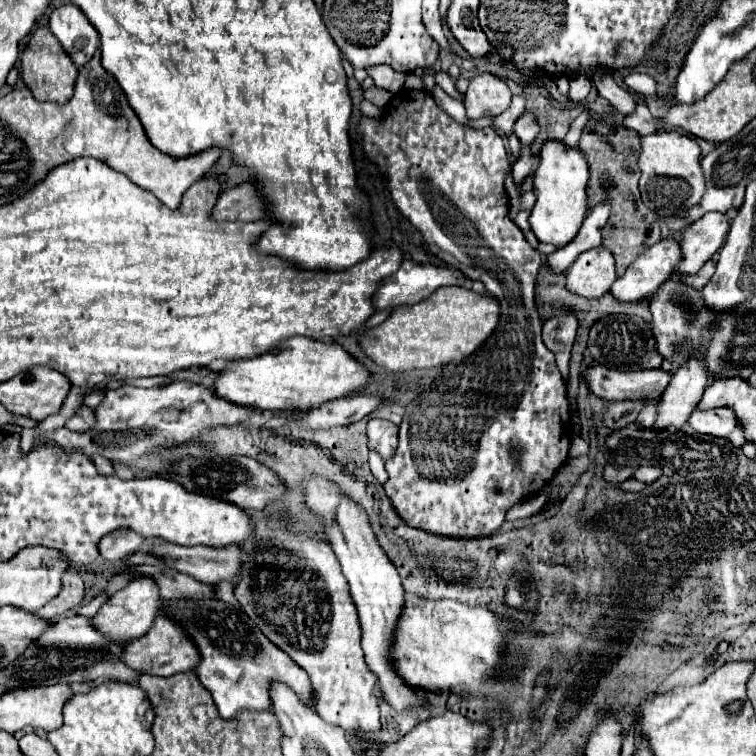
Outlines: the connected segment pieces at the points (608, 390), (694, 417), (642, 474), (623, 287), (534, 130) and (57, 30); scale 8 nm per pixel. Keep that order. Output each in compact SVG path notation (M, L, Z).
M593 366L585 370L587 384L593 394L603 400L659 400L669 386L673 374L665 370L637 370L617 372L605 366Z
M715 408L715 410L695 410L691 414L691 428L699 434L709 434L709 436L717 436L717 438L727 438L733 428L737 426L737 414L733 412L733 408Z
M641 466L641 468L635 470L633 478L639 480L639 482L647 482L647 484L649 484L649 482L657 480L661 474L663 474L663 472L661 472L659 466Z
M667 236L655 246L645 250L623 276L615 280L611 292L617 300L631 302L649 296L655 288L661 288L683 262L681 240Z
M523 112L515 122L515 136L521 140L521 144L531 144L533 138L539 134L539 122L535 112Z
M65 2L51 12L49 30L79 68L87 64L99 48L99 34L95 26L71 2Z

